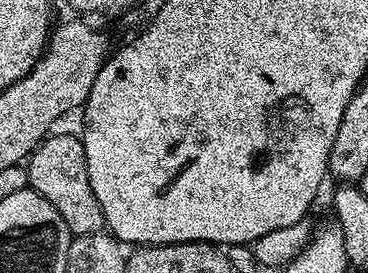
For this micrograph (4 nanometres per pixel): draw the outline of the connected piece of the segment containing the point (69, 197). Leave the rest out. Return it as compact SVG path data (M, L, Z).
M49 134L37 145L35 151L28 156L28 186L38 192L58 214L62 221L71 229L73 236L93 235L105 230L102 205L98 205L98 197L94 197L94 189L90 189L90 177L86 169L86 149L84 140L79 134Z

